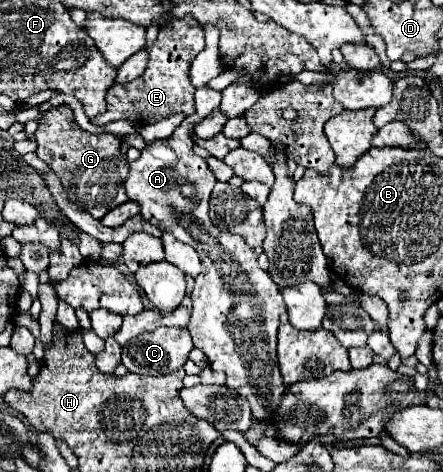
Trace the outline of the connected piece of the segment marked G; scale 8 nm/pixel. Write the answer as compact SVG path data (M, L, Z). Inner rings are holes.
M62 104L50 108L36 130L36 154L62 180L68 198L76 206L88 210L96 220L100 220L108 210L128 200L126 190L122 186L128 174L128 162L120 154L118 136L84 132L76 124L72 126L72 120L74 112L70 110L70 106Z

